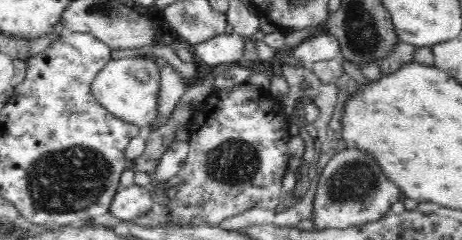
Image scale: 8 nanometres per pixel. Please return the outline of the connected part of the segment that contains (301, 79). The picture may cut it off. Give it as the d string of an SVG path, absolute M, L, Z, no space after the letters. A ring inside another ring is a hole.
M279 64L281 77L287 82L288 96L282 99L281 107L284 113L293 113L296 110L295 103L302 98L314 100L316 106L320 108L320 118L313 124L318 130L327 126L334 116L334 109L338 105L339 88L334 83L324 83L320 80L310 67L291 66Z

